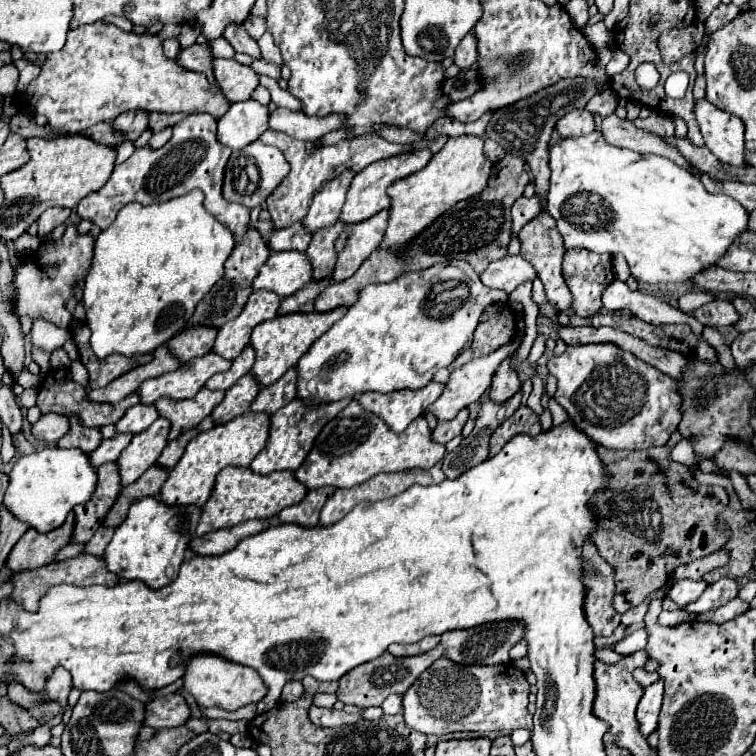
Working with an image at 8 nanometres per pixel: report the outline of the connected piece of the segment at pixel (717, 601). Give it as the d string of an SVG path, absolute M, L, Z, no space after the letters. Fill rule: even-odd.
M721 578L717 584L709 584L707 590L693 602L693 606L689 606L689 612L709 612L709 610L717 610L717 606L727 604L729 600L737 598L739 588L737 588L737 580L733 578Z

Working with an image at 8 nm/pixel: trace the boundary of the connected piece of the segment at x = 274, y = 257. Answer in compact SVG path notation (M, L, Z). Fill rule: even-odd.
M287 250L271 252L269 260L263 264L259 274L253 280L253 290L265 288L273 290L281 298L287 298L307 286L313 278L313 266L305 252Z

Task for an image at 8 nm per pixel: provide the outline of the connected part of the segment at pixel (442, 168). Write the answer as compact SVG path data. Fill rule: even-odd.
M473 134L449 138L445 146L437 154L433 154L431 162L423 170L409 174L407 178L401 178L393 182L393 186L389 186L391 216L389 216L389 226L381 242L381 248L405 246L425 226L429 226L433 218L441 216L449 206L453 206L459 200L471 198L473 194L479 194L487 186L493 170L493 162L485 156L483 144L485 144L485 138L473 136Z

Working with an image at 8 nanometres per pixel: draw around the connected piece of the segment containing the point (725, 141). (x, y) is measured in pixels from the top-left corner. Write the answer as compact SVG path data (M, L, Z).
M707 100L695 102L695 118L699 122L705 146L729 166L747 166L745 162L745 126L735 114L725 114Z

